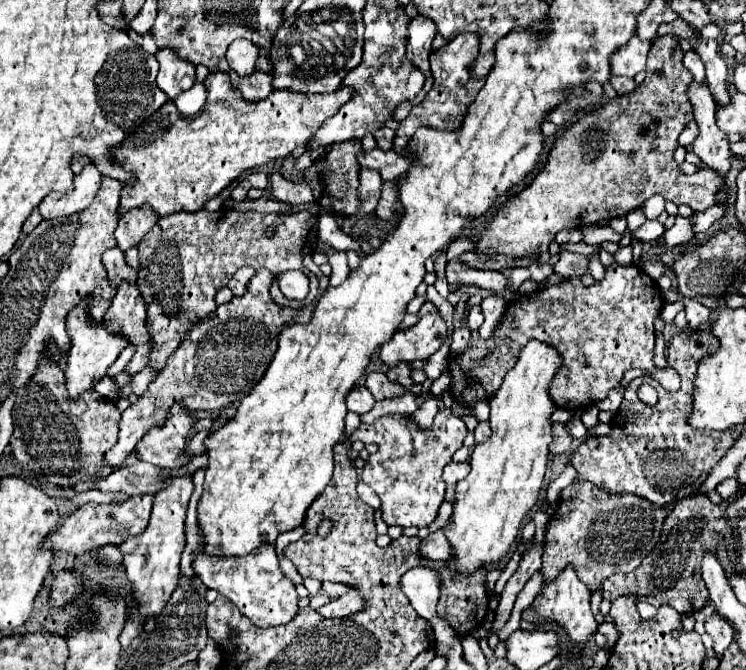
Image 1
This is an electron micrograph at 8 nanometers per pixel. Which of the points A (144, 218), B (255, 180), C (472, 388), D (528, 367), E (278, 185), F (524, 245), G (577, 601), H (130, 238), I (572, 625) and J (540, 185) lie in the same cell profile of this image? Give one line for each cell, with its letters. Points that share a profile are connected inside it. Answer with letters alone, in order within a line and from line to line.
A H
B
C
D
E
F J
G I

